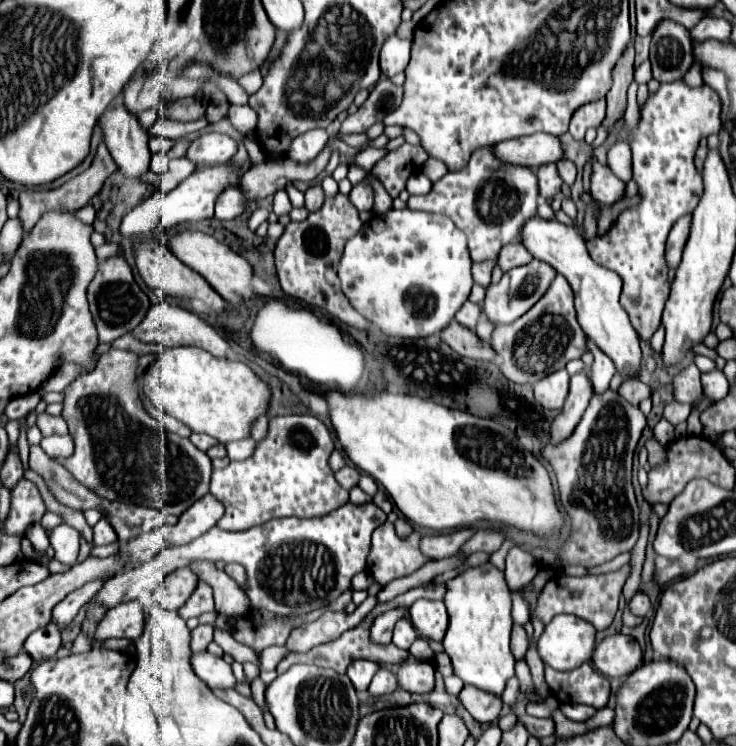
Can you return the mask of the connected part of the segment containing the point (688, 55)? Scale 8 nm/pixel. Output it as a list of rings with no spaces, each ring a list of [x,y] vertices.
[[[663,20],[653,30],[651,66],[657,82],[673,82],[685,76],[693,62],[693,40],[689,30],[673,20]]]

